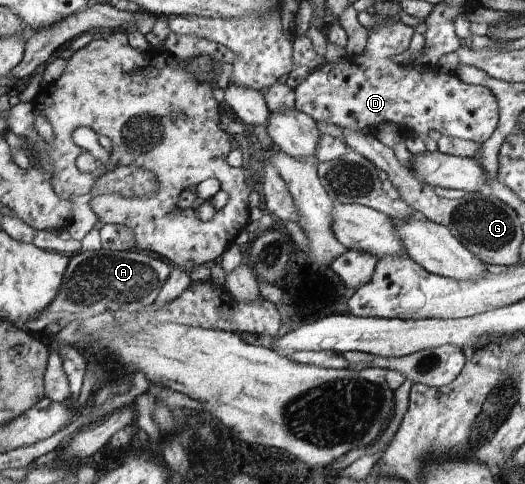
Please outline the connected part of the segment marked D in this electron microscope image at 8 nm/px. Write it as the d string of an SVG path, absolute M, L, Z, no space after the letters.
M397 20L392 24L378 26L377 28L371 30L368 46L361 55L346 54L341 62L327 62L309 74L308 78L296 88L296 110L311 116L317 123L324 122L333 124L337 127L341 127L343 130L350 129L353 131L367 132L375 131L377 126L382 126L383 124L395 124L401 130L401 132L403 132L405 137L413 139L419 137L421 140L423 140L429 137L429 134L435 130L438 131L441 136L444 135L456 137L481 144L488 142L493 137L493 134L496 133L498 123L500 122L500 104L494 93L488 87L469 85L468 83L463 82L463 80L460 80L456 72L446 74L436 68L417 69L413 66L413 64L397 64L397 62L393 60L393 56L397 55L398 53L405 52L405 50L409 48L409 44L411 44L411 40L413 40L414 33L414 28L407 26L407 24L404 24L404 22L400 20Z

